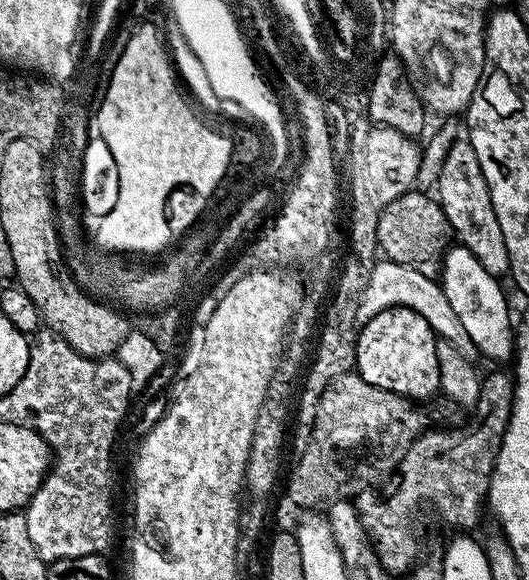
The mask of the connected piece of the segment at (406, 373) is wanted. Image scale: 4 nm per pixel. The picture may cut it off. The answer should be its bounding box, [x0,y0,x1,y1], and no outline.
[355,307,440,403]

